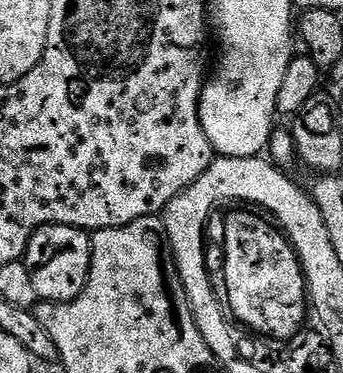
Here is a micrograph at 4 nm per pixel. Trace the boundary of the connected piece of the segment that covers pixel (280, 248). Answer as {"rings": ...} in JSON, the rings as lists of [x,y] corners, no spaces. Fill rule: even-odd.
{"rings":[[[246,212],[250,213],[230,213],[226,217],[226,293],[224,289],[224,301],[235,322],[238,320],[240,324],[255,329],[259,334],[254,333],[259,338],[275,337],[276,342],[284,343],[285,336],[294,333],[294,329],[298,327],[302,319],[302,308],[308,305],[306,277],[302,271],[302,262],[298,260],[294,246],[290,244],[281,228],[275,227],[265,216],[259,215],[257,212]]]}

